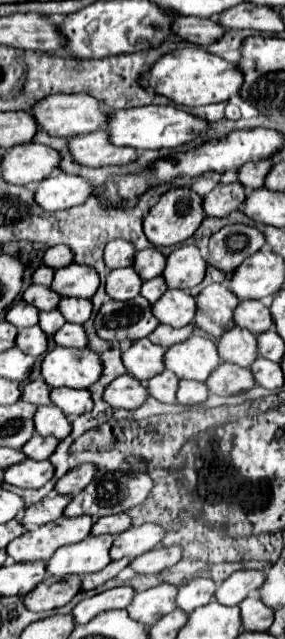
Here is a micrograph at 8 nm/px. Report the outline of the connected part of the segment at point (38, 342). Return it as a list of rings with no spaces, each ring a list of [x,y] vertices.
[[[32,326],[32,328],[26,328],[26,330],[18,332],[16,346],[30,356],[40,356],[48,348],[48,336],[40,326]]]

